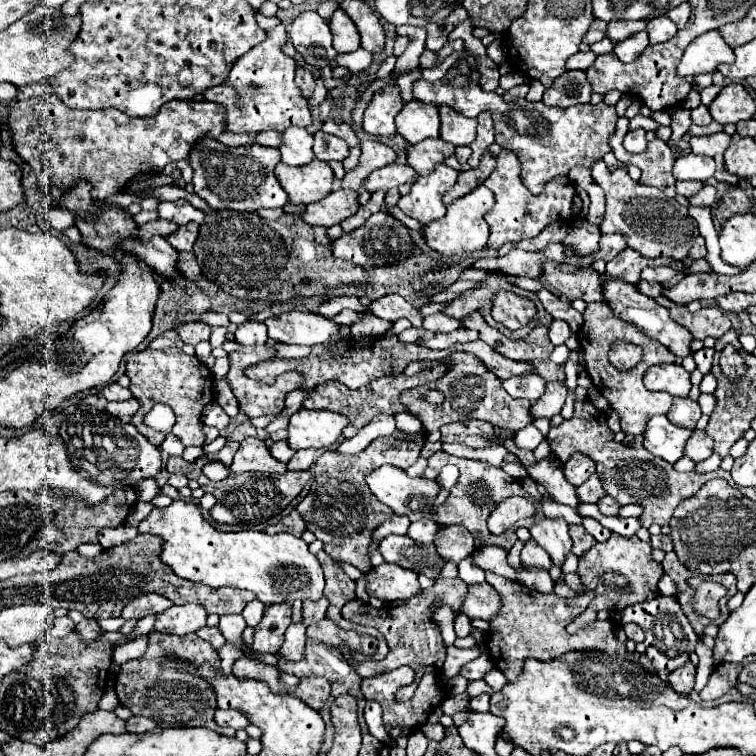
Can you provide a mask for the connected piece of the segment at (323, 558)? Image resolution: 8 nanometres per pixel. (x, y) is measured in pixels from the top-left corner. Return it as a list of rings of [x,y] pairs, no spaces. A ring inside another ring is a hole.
[[[325,550],[317,552],[317,558],[321,568],[325,570],[325,596],[331,602],[325,618],[333,620],[341,630],[357,630],[359,624],[351,624],[341,618],[341,608],[355,598],[355,582],[343,572],[339,562],[333,560]]]

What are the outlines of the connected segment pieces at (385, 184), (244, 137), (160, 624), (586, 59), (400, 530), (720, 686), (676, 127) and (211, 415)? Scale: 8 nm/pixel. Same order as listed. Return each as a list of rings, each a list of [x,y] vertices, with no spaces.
[[[391,164],[387,168],[379,168],[375,172],[371,172],[371,176],[367,176],[365,180],[365,188],[369,192],[375,192],[375,190],[391,190],[391,188],[397,188],[405,182],[415,182],[417,180],[417,174],[411,166],[401,166],[401,164]]]
[[[225,131],[219,135],[217,140],[227,146],[227,148],[235,148],[253,144],[256,136],[257,133],[233,134],[232,132]]]
[[[183,604],[183,606],[171,606],[169,610],[161,612],[155,620],[153,630],[163,634],[175,634],[185,636],[191,632],[197,632],[205,626],[207,612],[201,604]]]
[[[577,52],[567,60],[567,70],[587,70],[595,62],[595,58],[597,56],[593,52]]]
[[[393,514],[389,520],[385,520],[385,522],[373,532],[373,544],[371,544],[369,552],[373,552],[375,546],[377,546],[377,542],[381,542],[381,538],[385,538],[385,536],[389,536],[389,534],[405,534],[407,528],[409,528],[409,524],[411,524],[411,522],[409,522],[407,516],[397,516],[397,514]]]
[[[719,664],[715,668],[715,672],[711,674],[707,686],[701,690],[701,698],[703,700],[715,700],[719,696],[723,696],[731,686],[739,686],[739,672],[741,672],[743,664]]]
[[[677,108],[671,116],[672,123],[670,127],[672,129],[672,135],[668,141],[668,145],[676,158],[680,157],[682,151],[676,146],[676,142],[682,138],[683,134],[685,134],[685,132],[689,130],[689,126],[691,126],[691,116],[689,116],[689,112],[691,112],[691,110],[687,110],[687,108]]]
[[[211,402],[211,404],[205,406],[205,410],[203,410],[203,422],[207,426],[215,426],[217,430],[223,430],[223,428],[227,428],[231,424],[229,416],[223,412],[223,408],[219,408],[217,402]]]

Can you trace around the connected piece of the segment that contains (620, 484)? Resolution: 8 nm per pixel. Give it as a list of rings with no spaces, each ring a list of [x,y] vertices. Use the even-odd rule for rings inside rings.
[[[589,398],[575,400],[575,414],[569,420],[563,420],[557,428],[551,428],[547,434],[553,454],[563,460],[575,452],[583,452],[591,456],[597,464],[597,474],[603,480],[603,488],[611,498],[619,504],[641,504],[643,516],[641,524],[649,528],[651,524],[667,526],[677,504],[689,496],[693,496],[713,474],[697,474],[697,472],[675,472],[671,464],[663,458],[653,456],[645,448],[633,448],[625,444],[617,444],[613,440],[613,432],[607,426],[607,418],[601,410],[593,406]]]

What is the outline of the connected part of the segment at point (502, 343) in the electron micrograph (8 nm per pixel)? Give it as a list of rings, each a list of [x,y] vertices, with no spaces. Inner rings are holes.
[[[471,312],[463,320],[465,328],[473,328],[479,332],[479,340],[487,342],[491,348],[495,348],[499,354],[511,358],[511,360],[533,360],[548,358],[554,346],[548,336],[547,326],[535,326],[525,338],[521,340],[509,340],[499,330],[491,328],[479,312]]]

